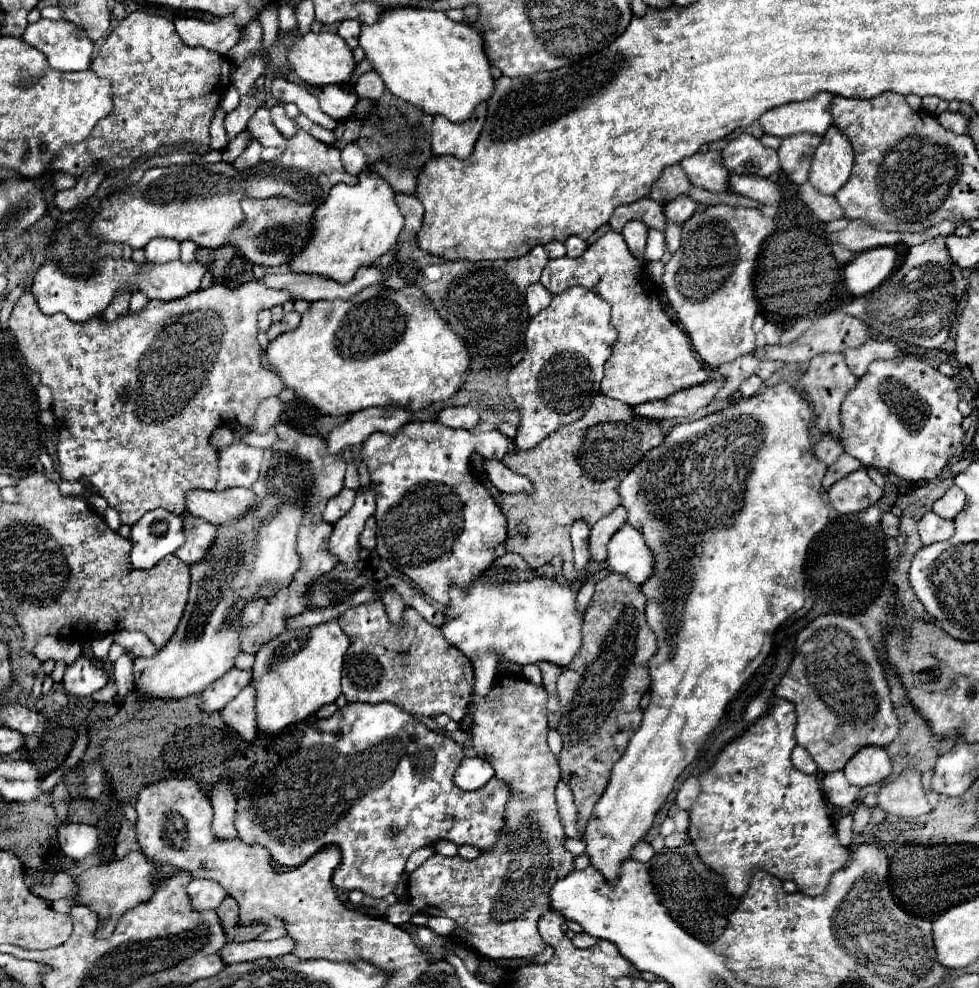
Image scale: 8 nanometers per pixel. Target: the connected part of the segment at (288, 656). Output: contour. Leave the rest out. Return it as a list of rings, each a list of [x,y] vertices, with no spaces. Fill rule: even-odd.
[[[336,619],[314,627],[284,631],[280,637],[268,641],[256,653],[256,663],[252,667],[258,729],[262,733],[278,733],[286,725],[306,719],[322,705],[334,703],[340,695],[340,677],[348,647],[350,637],[346,637]]]

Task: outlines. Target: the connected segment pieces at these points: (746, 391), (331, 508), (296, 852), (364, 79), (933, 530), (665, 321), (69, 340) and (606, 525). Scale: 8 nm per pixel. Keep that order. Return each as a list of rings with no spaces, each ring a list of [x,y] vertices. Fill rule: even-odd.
[[[750,377],[750,379],[746,379],[746,381],[740,385],[742,397],[752,397],[752,395],[756,395],[762,383],[764,383],[764,381],[762,381],[760,377]]]
[[[344,487],[338,495],[334,495],[334,497],[328,501],[328,505],[326,505],[322,517],[326,517],[326,521],[330,521],[330,525],[334,525],[340,517],[344,517],[344,515],[350,511],[350,507],[352,507],[352,503],[354,503],[354,497],[356,497],[356,491]]]
[[[346,703],[342,709],[338,709],[330,719],[326,721],[316,721],[310,725],[314,731],[306,731],[304,735],[304,741],[302,741],[302,747],[304,747],[304,755],[300,751],[300,757],[288,757],[278,769],[274,769],[274,773],[260,785],[262,789],[262,795],[254,795],[254,789],[246,791],[242,795],[242,799],[238,801],[238,809],[236,809],[236,829],[238,829],[238,837],[244,841],[244,843],[258,843],[262,847],[266,847],[272,855],[272,859],[284,867],[298,867],[302,865],[306,859],[310,859],[314,853],[318,853],[322,847],[326,845],[336,845],[340,847],[342,851],[342,863],[336,867],[334,871],[334,887],[338,889],[346,889],[346,891],[352,891],[352,889],[360,889],[362,893],[370,895],[370,897],[386,897],[394,891],[394,887],[398,885],[400,877],[404,875],[404,865],[406,865],[406,859],[412,851],[420,849],[420,847],[428,847],[428,845],[434,845],[436,841],[440,839],[448,839],[456,845],[464,845],[464,843],[470,843],[474,847],[478,847],[480,851],[486,851],[494,845],[494,841],[498,839],[498,831],[504,829],[504,807],[508,803],[508,797],[510,797],[510,789],[508,785],[504,785],[502,781],[498,781],[493,777],[484,787],[476,791],[460,791],[456,785],[454,785],[454,773],[460,765],[460,761],[464,758],[464,752],[462,747],[442,735],[442,733],[436,733],[432,729],[428,729],[426,725],[422,725],[416,717],[408,715],[406,711],[398,709],[394,703],[376,703],[376,705],[370,705],[370,703]],[[250,797],[256,797],[254,801],[250,801]]]
[[[374,71],[364,73],[364,75],[360,77],[360,81],[356,83],[354,89],[356,89],[358,97],[368,97],[368,99],[374,99],[374,101],[380,99],[380,95],[386,91],[382,79],[380,79]]]
[[[928,511],[918,521],[918,533],[924,545],[936,543],[936,541],[946,541],[954,533],[954,523],[938,517],[934,511]]]
[[[608,231],[592,243],[582,257],[550,259],[542,271],[540,283],[552,295],[582,285],[610,303],[612,325],[618,329],[618,341],[614,353],[606,361],[600,393],[636,407],[640,403],[668,399],[682,389],[708,381],[710,371],[692,351],[688,335],[664,313],[654,281],[646,275],[644,265],[632,257],[620,233]]]
[[[250,281],[240,285],[238,289],[228,289],[224,285],[210,285],[204,291],[196,291],[190,297],[182,297],[178,301],[148,301],[148,305],[138,311],[126,311],[116,317],[108,325],[100,315],[84,321],[84,323],[74,323],[70,321],[64,313],[54,313],[54,315],[44,315],[36,303],[36,297],[26,291],[14,305],[14,311],[8,319],[8,327],[16,337],[16,349],[22,353],[26,365],[40,375],[40,383],[52,389],[54,403],[52,403],[52,413],[56,419],[58,427],[58,475],[62,481],[86,481],[90,483],[88,487],[102,495],[112,509],[120,513],[120,519],[124,525],[134,525],[146,511],[162,507],[172,513],[184,513],[184,493],[188,489],[214,489],[216,479],[218,479],[218,449],[212,443],[212,433],[216,427],[220,427],[226,421],[238,421],[244,427],[252,429],[254,427],[254,413],[256,407],[272,395],[278,395],[284,385],[280,377],[268,369],[264,369],[260,361],[260,347],[258,347],[258,313],[262,309],[272,309],[274,305],[282,305],[286,301],[296,301],[288,291],[284,289],[272,289],[266,287],[262,281]]]
[[[618,505],[610,515],[602,517],[590,531],[590,553],[594,561],[606,559],[606,545],[612,539],[612,535],[626,523],[626,509]]]

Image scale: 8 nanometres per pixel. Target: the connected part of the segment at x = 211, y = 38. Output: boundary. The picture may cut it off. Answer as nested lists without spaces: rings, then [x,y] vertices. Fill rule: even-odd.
[[[232,15],[218,17],[218,21],[200,21],[200,19],[176,19],[174,21],[180,39],[188,47],[204,47],[214,53],[226,55],[236,43],[240,43],[244,29],[236,23]]]

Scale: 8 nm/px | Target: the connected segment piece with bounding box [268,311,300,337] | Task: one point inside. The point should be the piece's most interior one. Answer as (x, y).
(291, 320)

